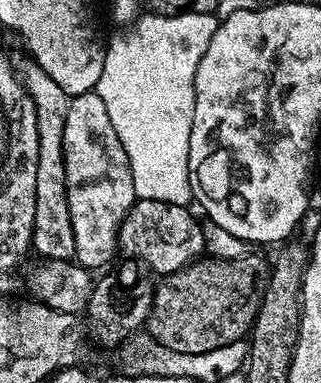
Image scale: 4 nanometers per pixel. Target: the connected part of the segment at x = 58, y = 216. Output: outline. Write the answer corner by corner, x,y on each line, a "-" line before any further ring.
30,56
24,57
20,81
26,94
32,100
36,112
36,128
38,129
38,167
36,168
36,208
34,216
33,253
39,254
42,260
73,259
74,237
72,236
72,220
68,216
68,200
66,199
66,181
64,180
64,120
68,95
61,90
58,83
48,76
48,72

